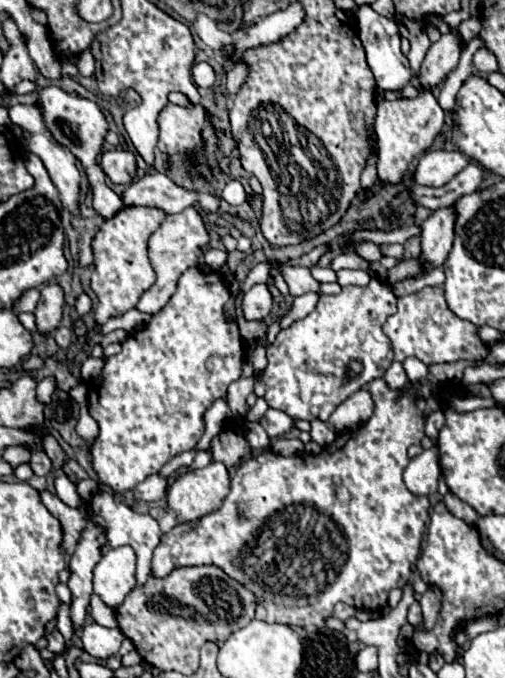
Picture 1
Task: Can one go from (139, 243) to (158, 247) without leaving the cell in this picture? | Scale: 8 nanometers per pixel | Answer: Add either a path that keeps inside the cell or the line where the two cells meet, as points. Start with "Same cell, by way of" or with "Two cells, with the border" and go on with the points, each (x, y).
Two cells, with the border (136, 308), (143, 292), (149, 290), (156, 280), (155, 270), (153, 270), (149, 260), (149, 238), (165, 221), (168, 215)

